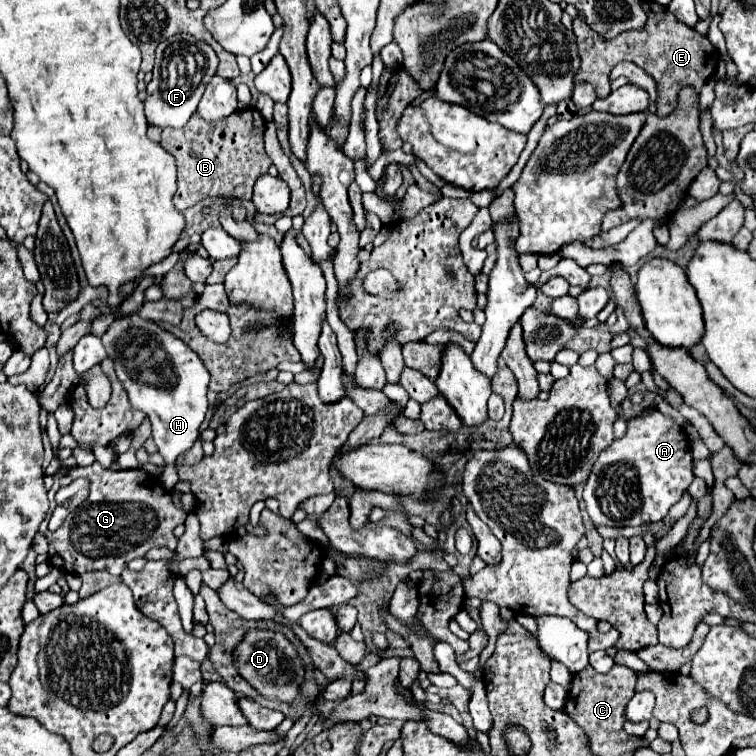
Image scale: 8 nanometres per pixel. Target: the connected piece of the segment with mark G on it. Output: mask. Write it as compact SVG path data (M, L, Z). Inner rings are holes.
M93 463L89 467L61 467L55 473L55 483L48 491L48 500L50 508L46 514L39 531L45 533L47 541L49 541L49 563L61 571L73 573L73 575L83 575L85 571L95 571L95 569L103 569L109 571L111 575L119 577L123 569L127 569L129 561L137 559L137 557L145 557L145 553L149 549L155 547L169 547L175 549L177 547L177 537L173 535L173 529L181 523L185 523L187 513L177 509L173 505L171 493L163 487L163 483L159 481L159 477L153 477L149 473L145 473L143 469L123 469L123 471L113 471L113 469L103 469L99 463ZM77 477L87 477L91 481L89 485L89 497L85 499L85 503L81 507L77 507L73 513L67 515L67 519L63 521L63 525L57 531L49 531L47 529L47 521L51 518L55 508L54 496L57 489L61 489L65 483L71 483Z

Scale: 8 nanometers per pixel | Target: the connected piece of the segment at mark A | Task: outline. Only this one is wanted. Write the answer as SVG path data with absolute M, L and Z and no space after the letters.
M657 409L645 413L637 421L629 421L627 433L613 441L607 449L601 451L599 459L595 461L591 475L587 479L583 501L587 507L587 513L595 525L609 525L609 527L635 527L643 523L661 521L671 505L675 505L683 491L693 481L693 457L691 457L691 443L687 439L687 433L683 427L679 427L673 419L661 415Z

